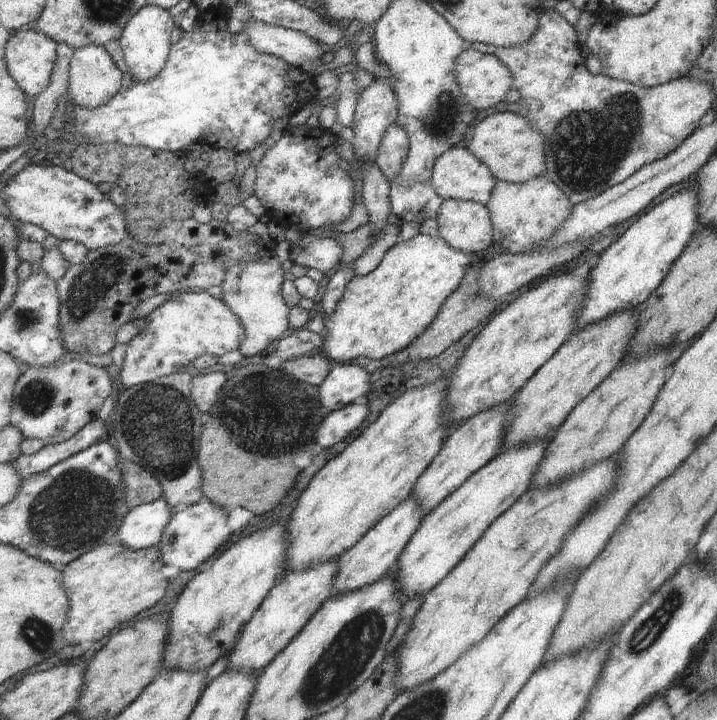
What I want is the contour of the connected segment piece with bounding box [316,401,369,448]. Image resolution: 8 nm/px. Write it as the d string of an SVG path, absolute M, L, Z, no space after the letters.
M364 401L328 413L316 433L317 444L321 444L323 448L333 448L338 442L345 440L353 430L357 430L368 414L369 410Z

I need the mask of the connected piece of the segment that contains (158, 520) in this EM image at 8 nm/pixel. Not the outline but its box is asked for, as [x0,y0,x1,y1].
[118,500,172,551]

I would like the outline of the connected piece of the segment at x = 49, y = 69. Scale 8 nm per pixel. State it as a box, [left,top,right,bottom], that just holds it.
[5,28,58,99]

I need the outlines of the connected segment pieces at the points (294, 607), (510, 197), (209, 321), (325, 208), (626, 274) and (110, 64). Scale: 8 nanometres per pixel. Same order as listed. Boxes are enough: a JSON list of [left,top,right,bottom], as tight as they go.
[[229,558,340,672],[488,175,574,255],[114,292,247,389],[254,125,358,235],[576,186,698,330],[68,44,128,108]]

